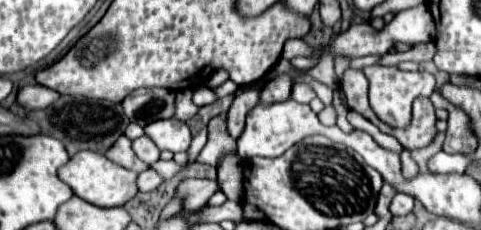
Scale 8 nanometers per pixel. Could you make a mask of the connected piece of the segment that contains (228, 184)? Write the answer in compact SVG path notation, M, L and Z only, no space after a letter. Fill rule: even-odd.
M225 154L217 164L217 180L221 184L221 192L229 200L239 202L243 196L243 170L241 160L235 154Z

